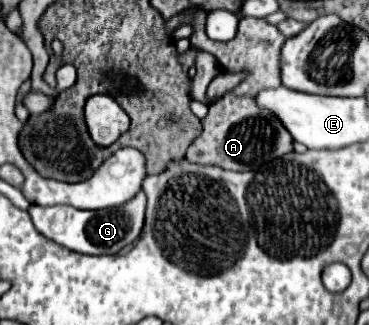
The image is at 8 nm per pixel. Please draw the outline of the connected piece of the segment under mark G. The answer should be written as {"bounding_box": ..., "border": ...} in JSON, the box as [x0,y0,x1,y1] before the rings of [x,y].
{"bounding_box":[30,191,146,255],"border":[[[140,191],[138,197],[116,209],[78,211],[76,207],[70,205],[52,205],[52,207],[30,205],[30,217],[34,227],[44,237],[58,241],[58,245],[68,247],[70,251],[78,251],[86,255],[116,255],[122,247],[130,245],[140,235],[144,225],[144,207],[146,207],[146,197]]]}

